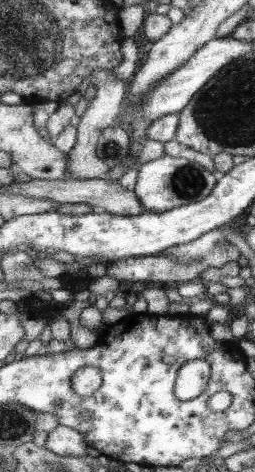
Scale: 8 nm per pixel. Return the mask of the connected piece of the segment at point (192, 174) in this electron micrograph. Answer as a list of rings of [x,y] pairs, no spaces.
[[[165,154],[159,159],[141,165],[134,193],[143,205],[145,213],[159,214],[189,203],[201,202],[212,194],[217,181],[218,175],[208,171],[196,161]]]

